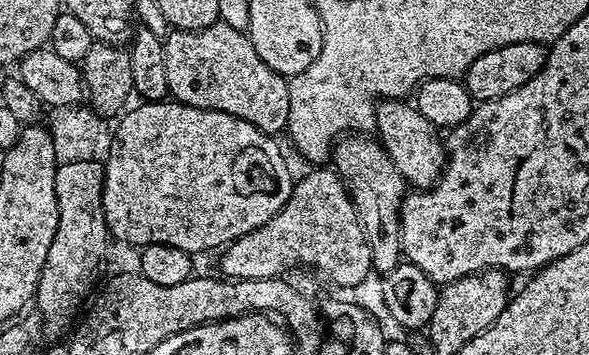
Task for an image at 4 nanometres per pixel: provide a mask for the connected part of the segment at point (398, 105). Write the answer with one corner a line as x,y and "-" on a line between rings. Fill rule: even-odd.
384,99
376,106
378,140
384,146
394,167
398,167
405,182
413,190
431,189
444,172
446,145
438,129
428,122
416,109
415,104
404,99

